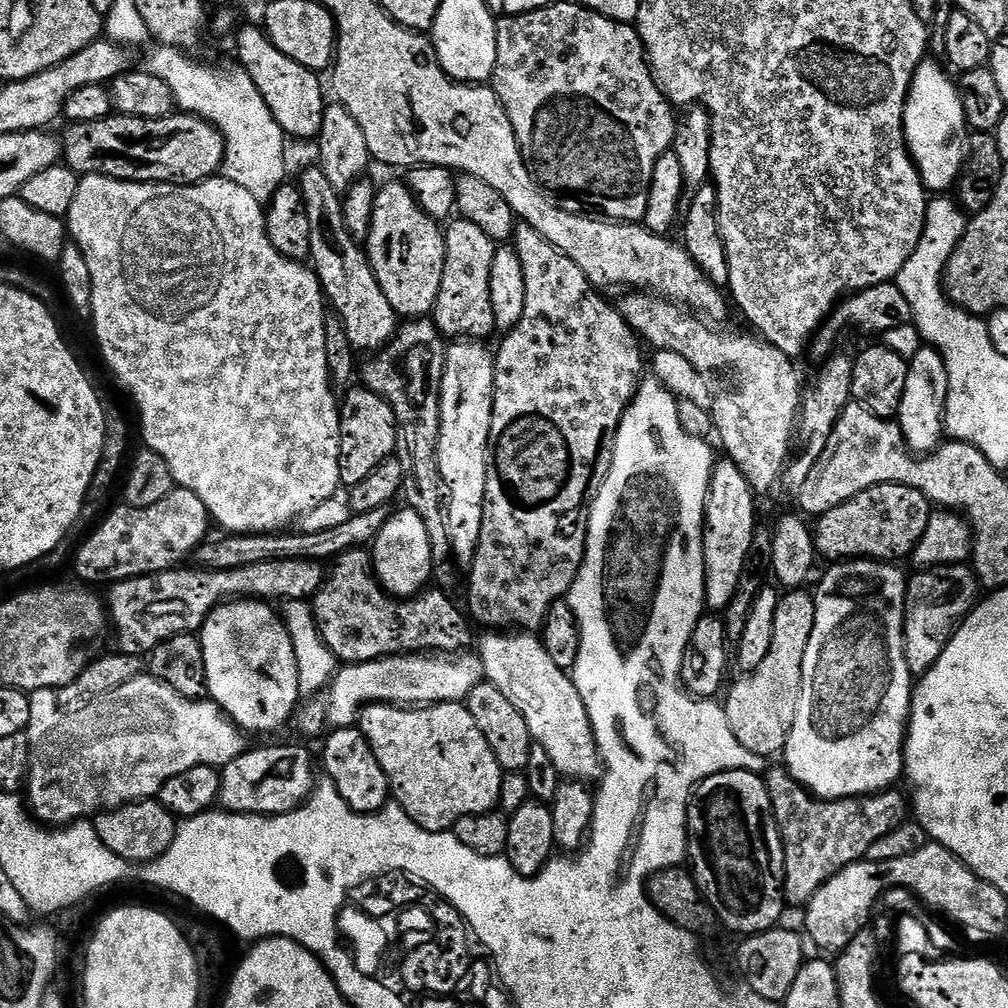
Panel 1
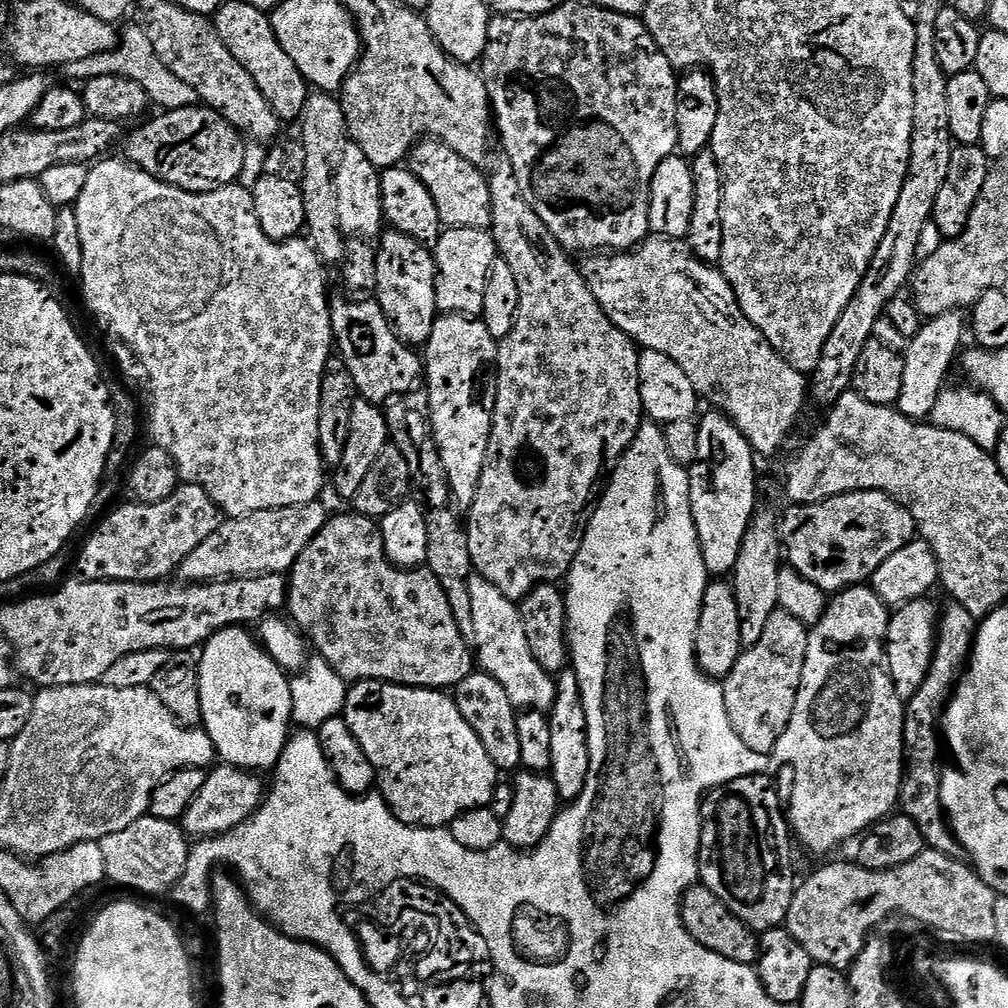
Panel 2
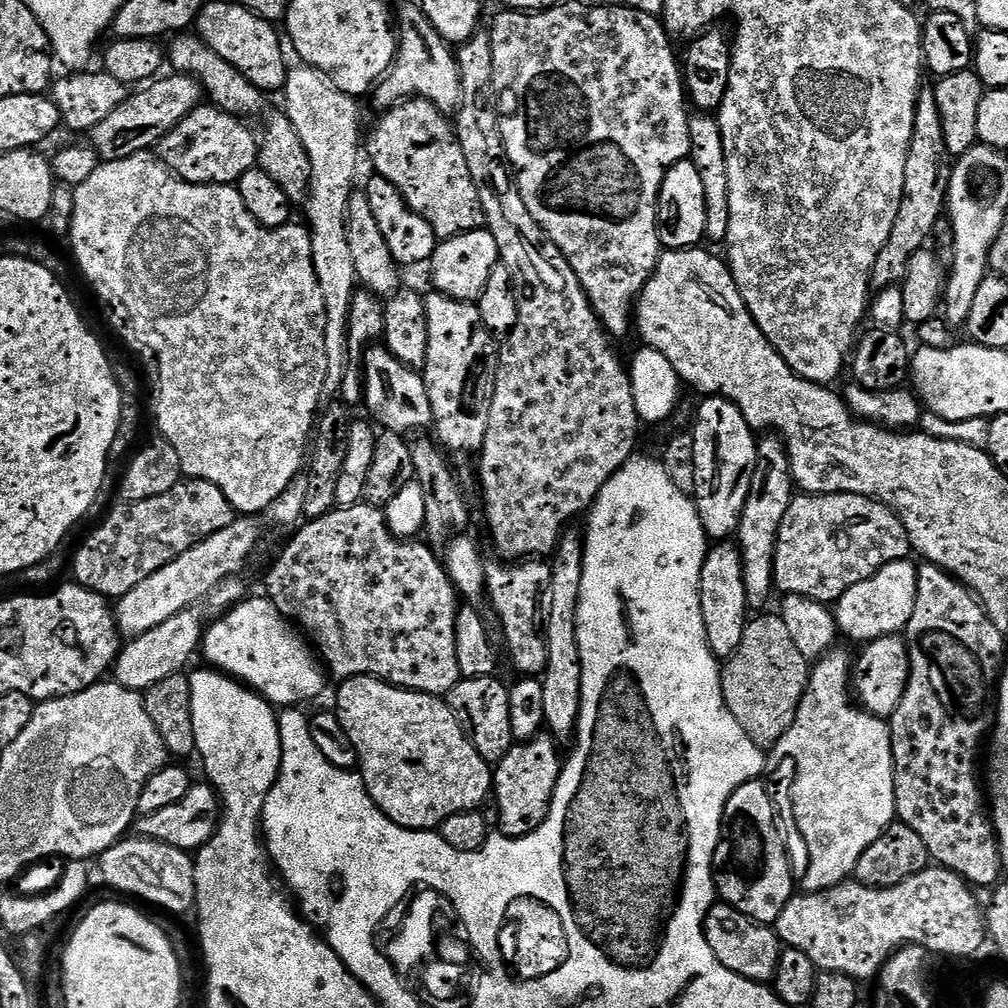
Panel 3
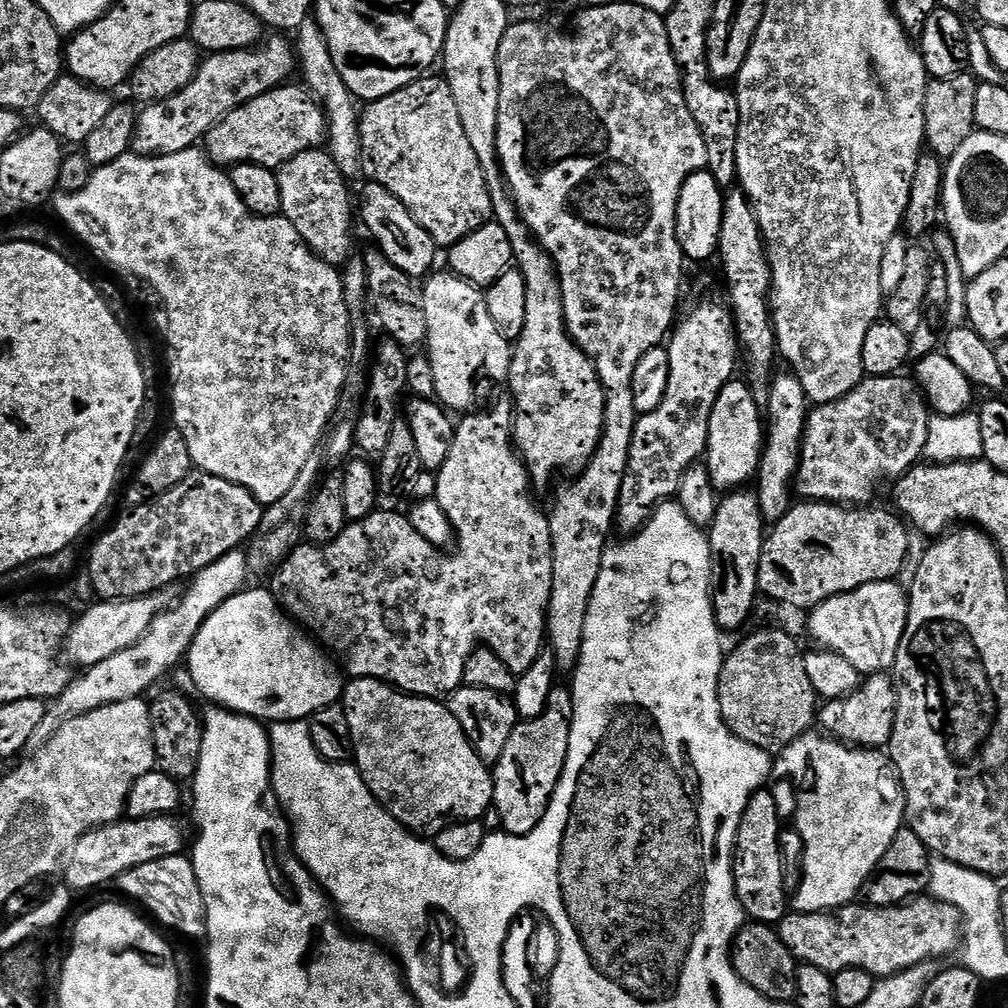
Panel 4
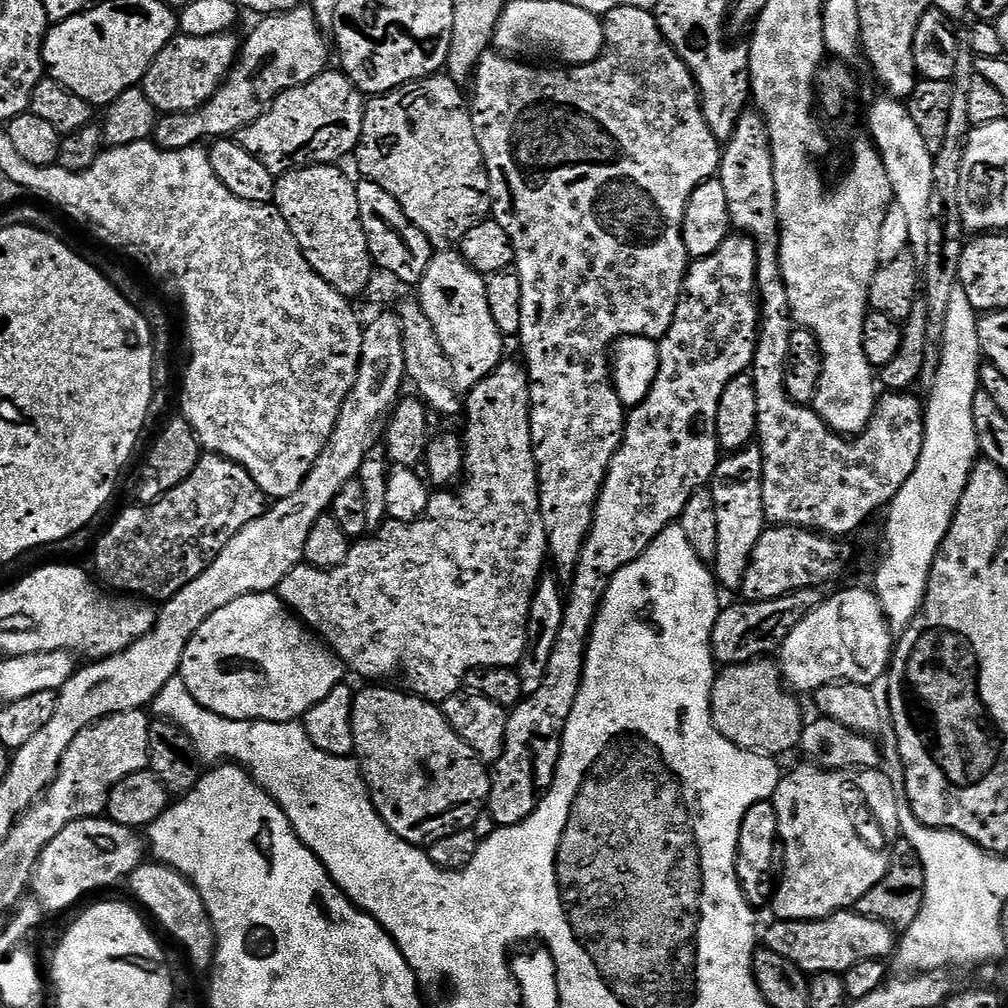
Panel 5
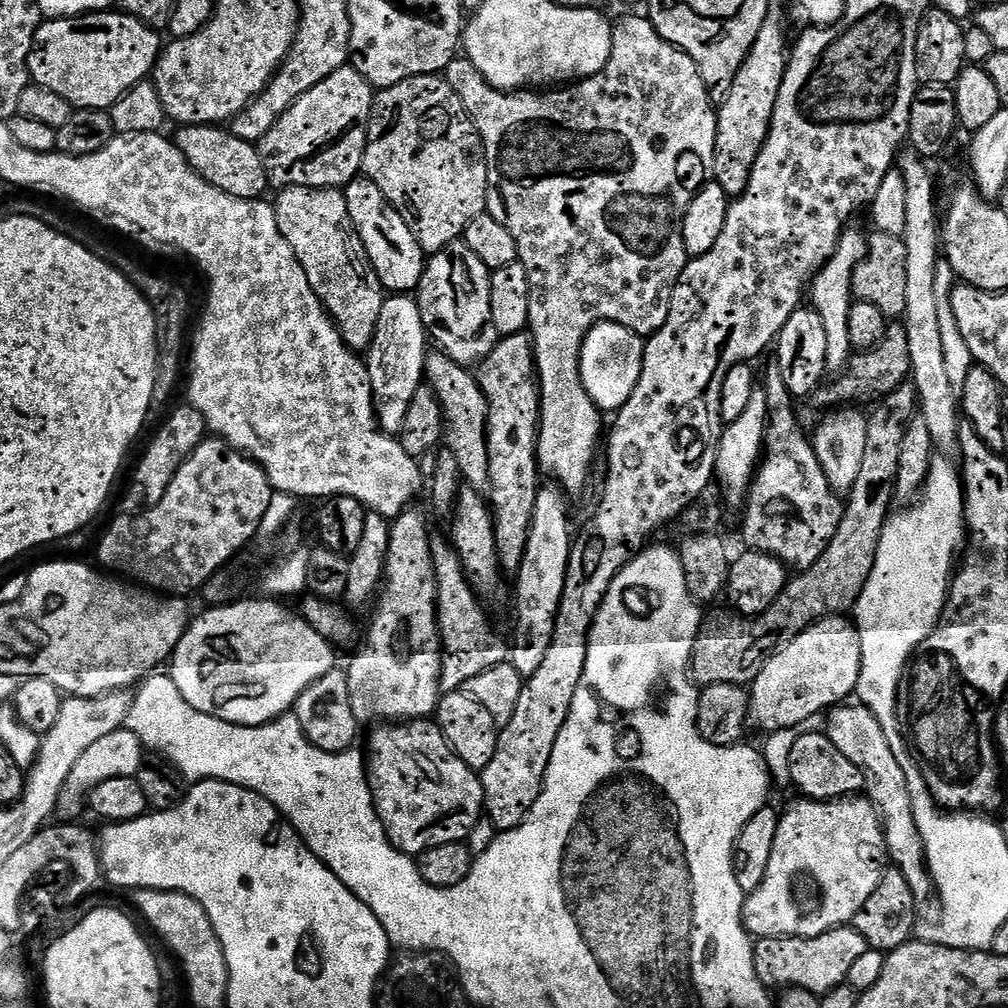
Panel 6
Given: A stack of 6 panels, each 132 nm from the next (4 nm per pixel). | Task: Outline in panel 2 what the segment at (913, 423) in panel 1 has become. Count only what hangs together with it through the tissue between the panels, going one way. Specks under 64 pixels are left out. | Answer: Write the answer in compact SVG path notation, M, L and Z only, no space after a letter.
M959 311L944 312L941 316L925 319L920 325L916 337L909 339L908 347L904 349L904 369L902 370L902 394L900 395L899 409L901 414L909 416L911 420L921 422L931 417L934 406L938 402L940 393L946 387L944 379L952 368L952 363L957 363L961 355L960 343L966 336L966 320Z

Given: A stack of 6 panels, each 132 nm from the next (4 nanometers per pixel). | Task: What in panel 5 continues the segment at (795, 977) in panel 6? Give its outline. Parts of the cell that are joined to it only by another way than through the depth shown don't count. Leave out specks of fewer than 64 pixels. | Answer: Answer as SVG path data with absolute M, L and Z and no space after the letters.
M856 910L836 912L821 920L776 920L768 929L763 929L762 944L774 954L778 954L783 960L789 960L794 966L798 966L805 974L818 972L835 972L842 974L850 966L854 966L863 960L884 960L893 955L898 943L898 936L888 925L881 920L875 920L869 916L860 915Z

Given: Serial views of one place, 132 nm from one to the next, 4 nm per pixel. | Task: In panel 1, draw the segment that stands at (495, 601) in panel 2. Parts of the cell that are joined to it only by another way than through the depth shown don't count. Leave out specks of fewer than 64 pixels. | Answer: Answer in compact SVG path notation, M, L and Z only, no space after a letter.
M514 630L484 635L478 655L483 662L485 679L498 687L517 707L530 728L533 741L541 744L546 754L550 754L561 777L581 782L599 781L602 761L596 745L596 734L571 675L551 661L543 641L533 633Z

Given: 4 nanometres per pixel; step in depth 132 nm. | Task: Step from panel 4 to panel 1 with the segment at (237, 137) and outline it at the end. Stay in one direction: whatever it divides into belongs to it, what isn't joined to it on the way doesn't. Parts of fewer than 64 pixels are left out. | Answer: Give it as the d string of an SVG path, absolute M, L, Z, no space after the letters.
M113 114L105 120L72 124L69 129L62 136L66 164L84 176L109 176L115 180L134 180L138 184L200 184L217 175L224 162L223 134L195 114L173 114L153 120Z

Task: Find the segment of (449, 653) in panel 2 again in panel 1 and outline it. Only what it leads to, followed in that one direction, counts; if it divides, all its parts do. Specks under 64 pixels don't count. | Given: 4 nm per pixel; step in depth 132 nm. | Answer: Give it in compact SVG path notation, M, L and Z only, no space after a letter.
M363 547L342 553L332 565L311 606L320 637L337 661L361 664L405 652L463 652L471 645L465 609L461 605L460 609L449 593L432 586L414 598L392 595L376 575L373 553Z

